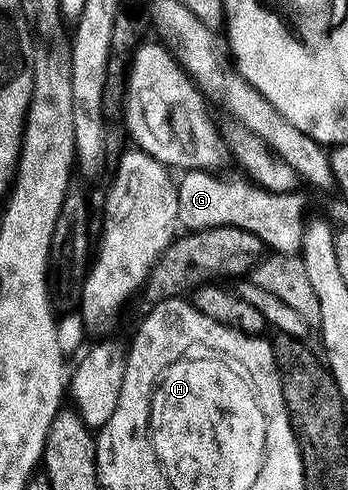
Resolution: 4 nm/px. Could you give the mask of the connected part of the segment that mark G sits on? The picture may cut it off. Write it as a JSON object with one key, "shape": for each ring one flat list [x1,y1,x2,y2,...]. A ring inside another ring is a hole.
{"shape":[[187,170,177,182,177,221,186,231,203,230,206,226,234,226,251,231,265,243,270,251,278,254,297,254,305,235,305,200,300,191,271,194,267,190,245,181,242,177,220,178,222,175,208,170]]}

